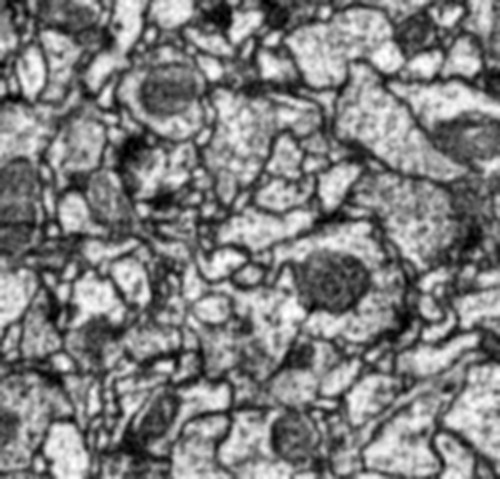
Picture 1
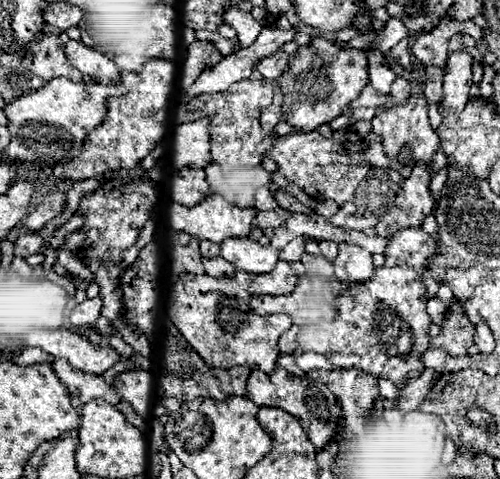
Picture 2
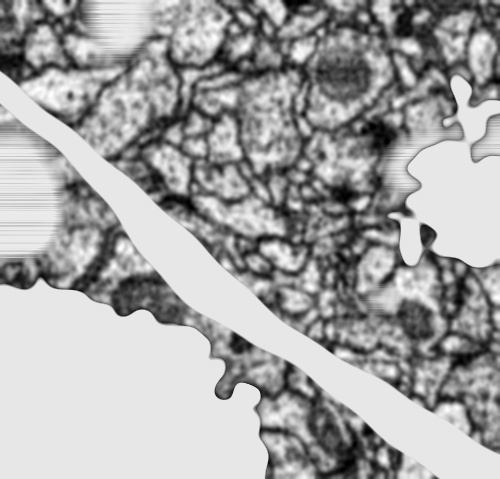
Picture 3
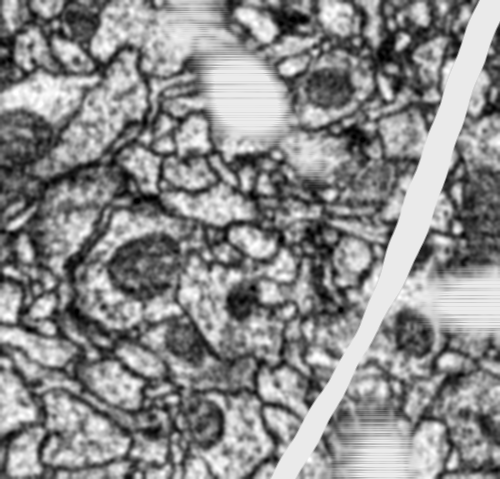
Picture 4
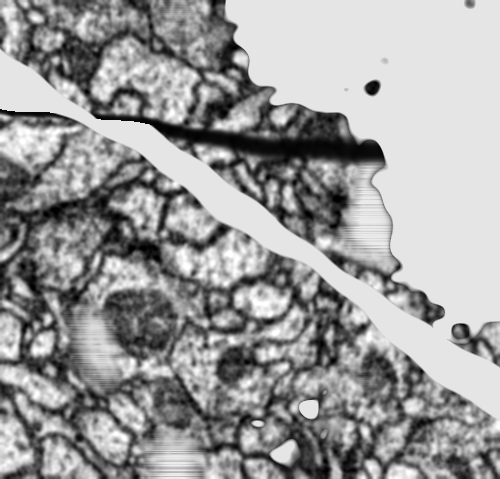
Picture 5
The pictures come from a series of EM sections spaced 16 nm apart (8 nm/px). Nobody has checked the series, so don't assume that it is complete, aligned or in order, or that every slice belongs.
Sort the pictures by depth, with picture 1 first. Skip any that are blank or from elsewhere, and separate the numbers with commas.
1, 3, 4, 5, 2

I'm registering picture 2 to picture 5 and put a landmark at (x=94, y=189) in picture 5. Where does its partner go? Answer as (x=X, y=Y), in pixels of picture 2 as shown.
(x=141, y=159)

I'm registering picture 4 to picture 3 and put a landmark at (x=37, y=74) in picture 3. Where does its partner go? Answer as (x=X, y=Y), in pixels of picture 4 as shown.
(x=27, y=77)

